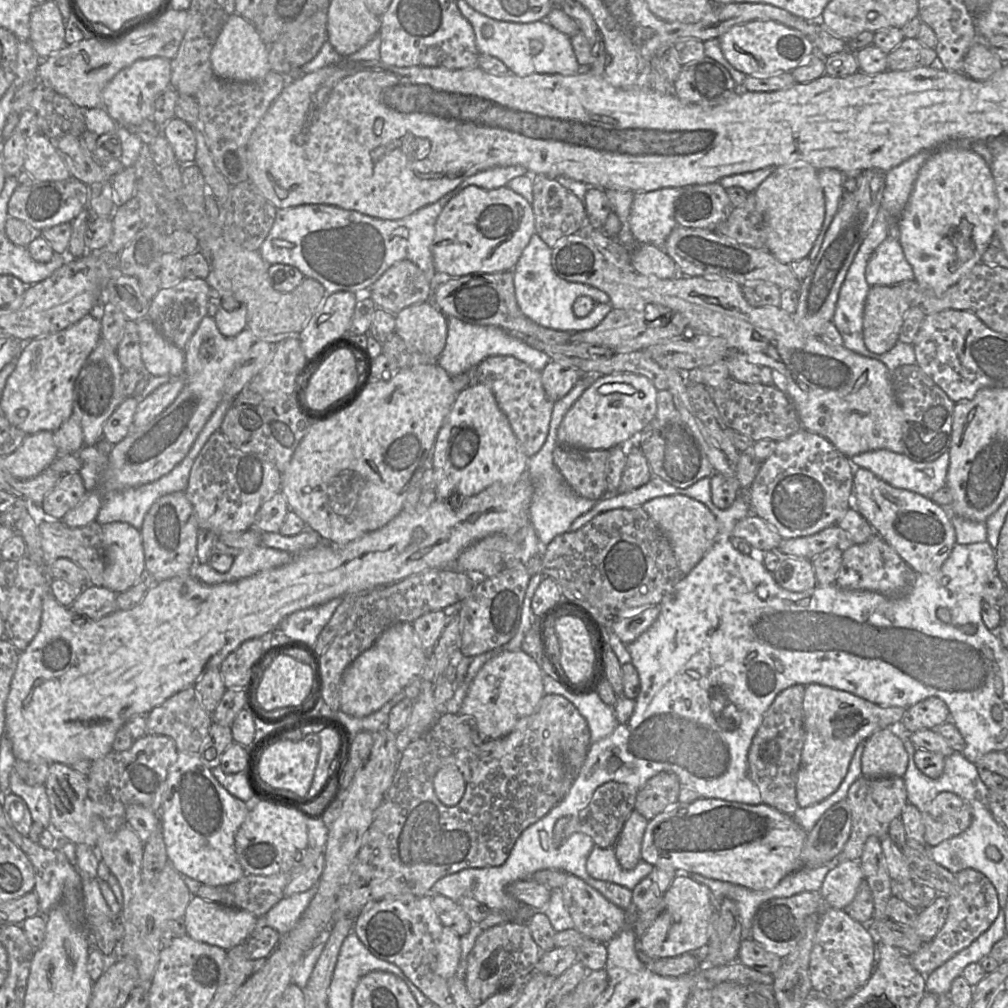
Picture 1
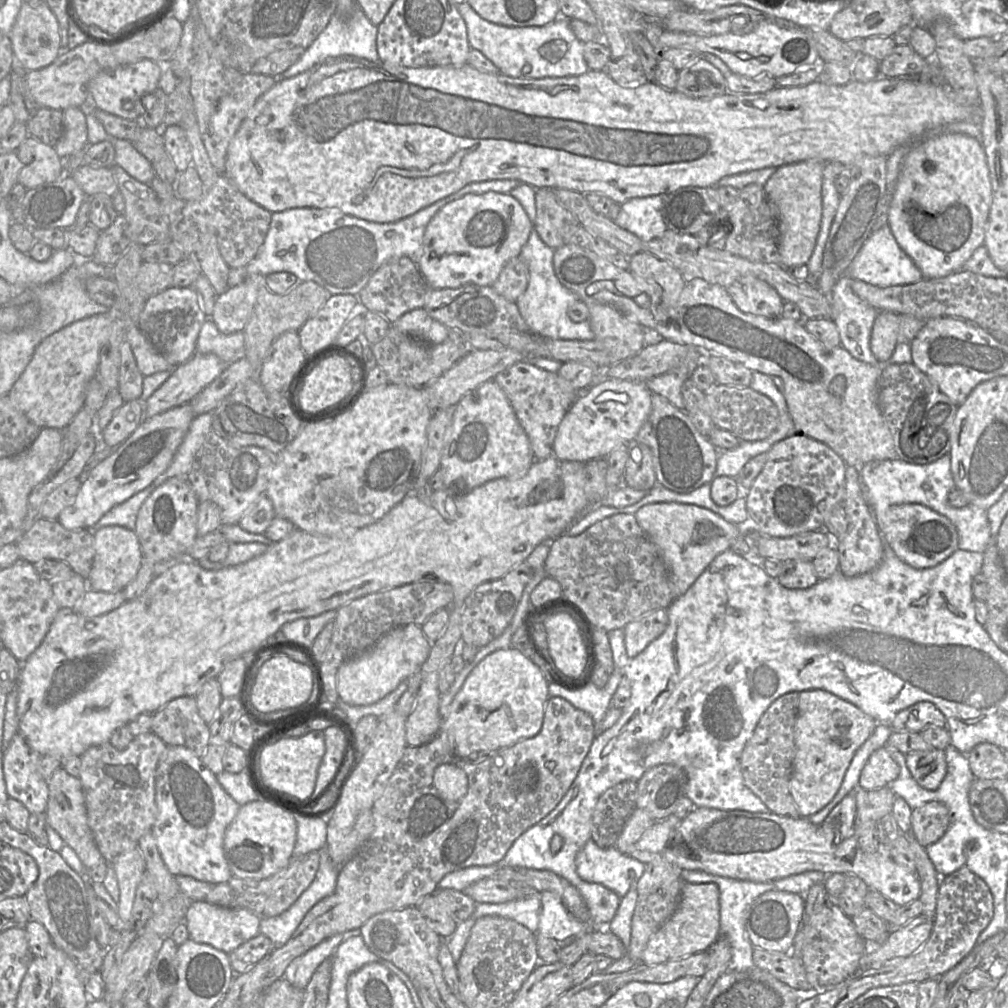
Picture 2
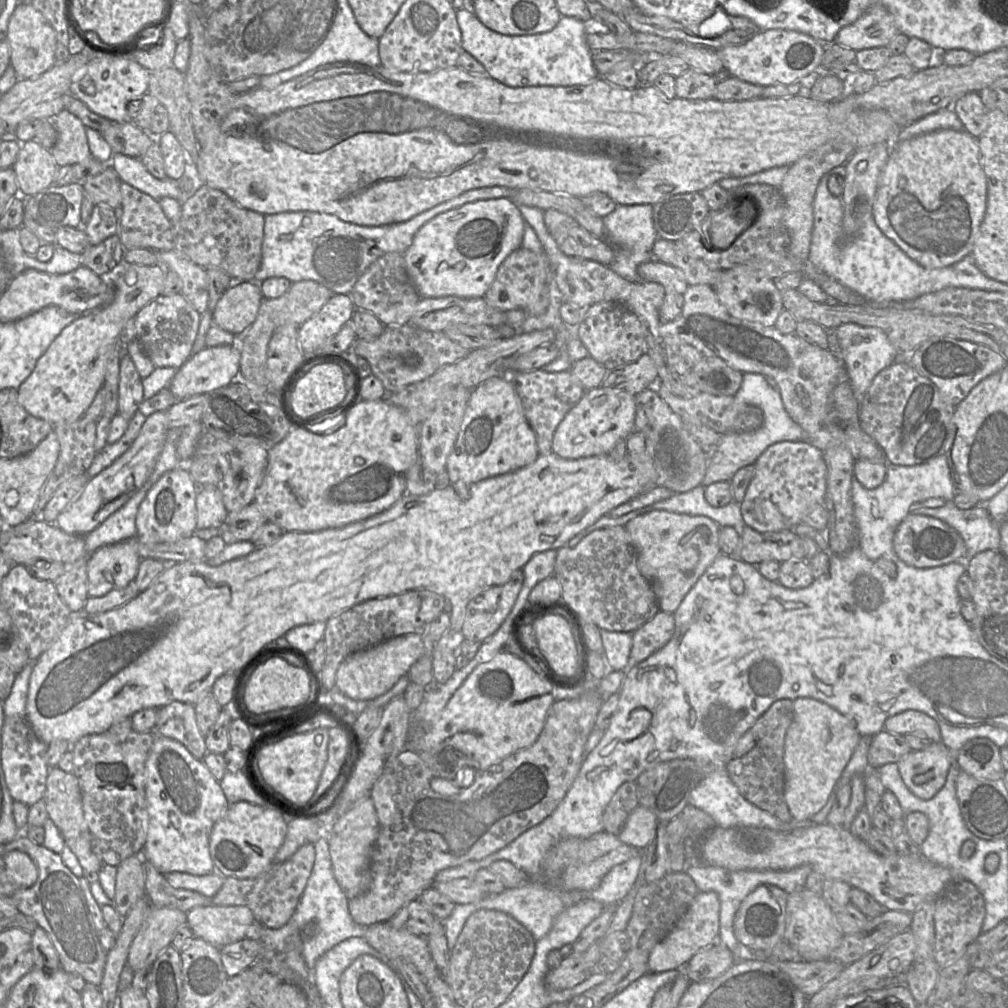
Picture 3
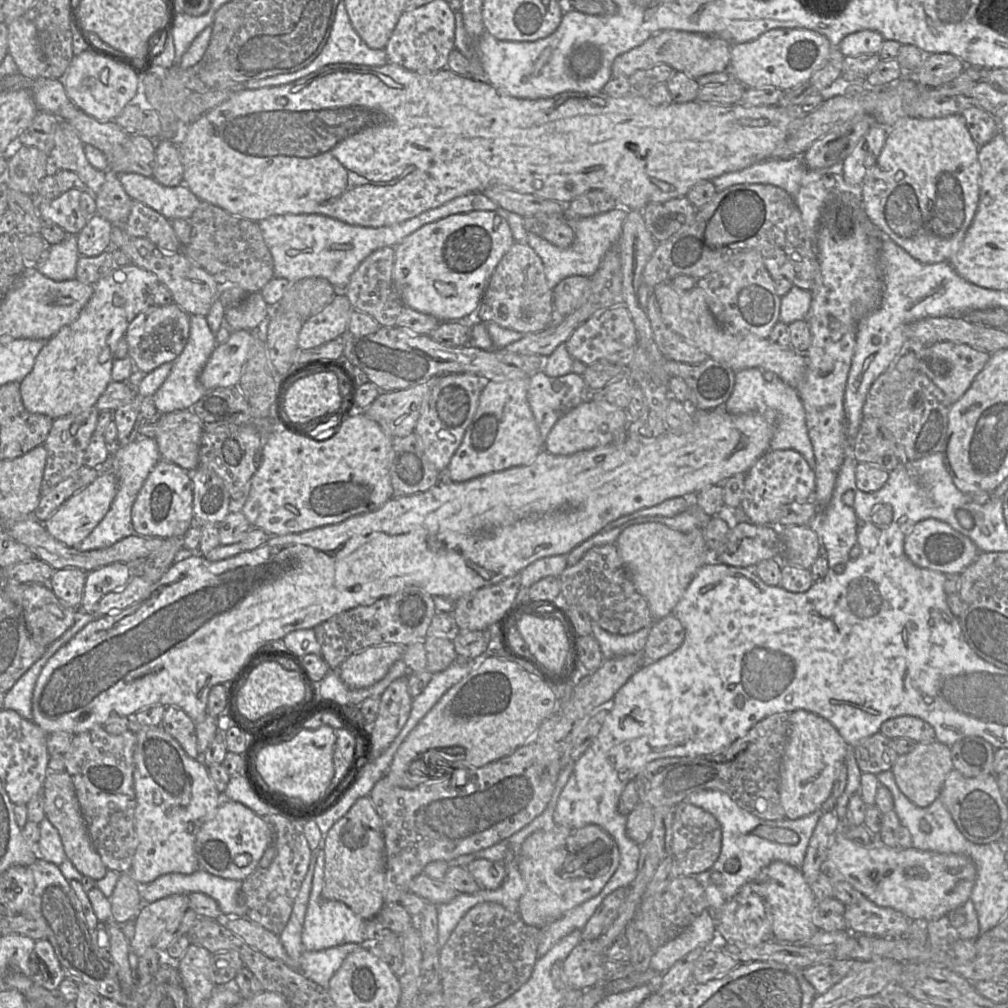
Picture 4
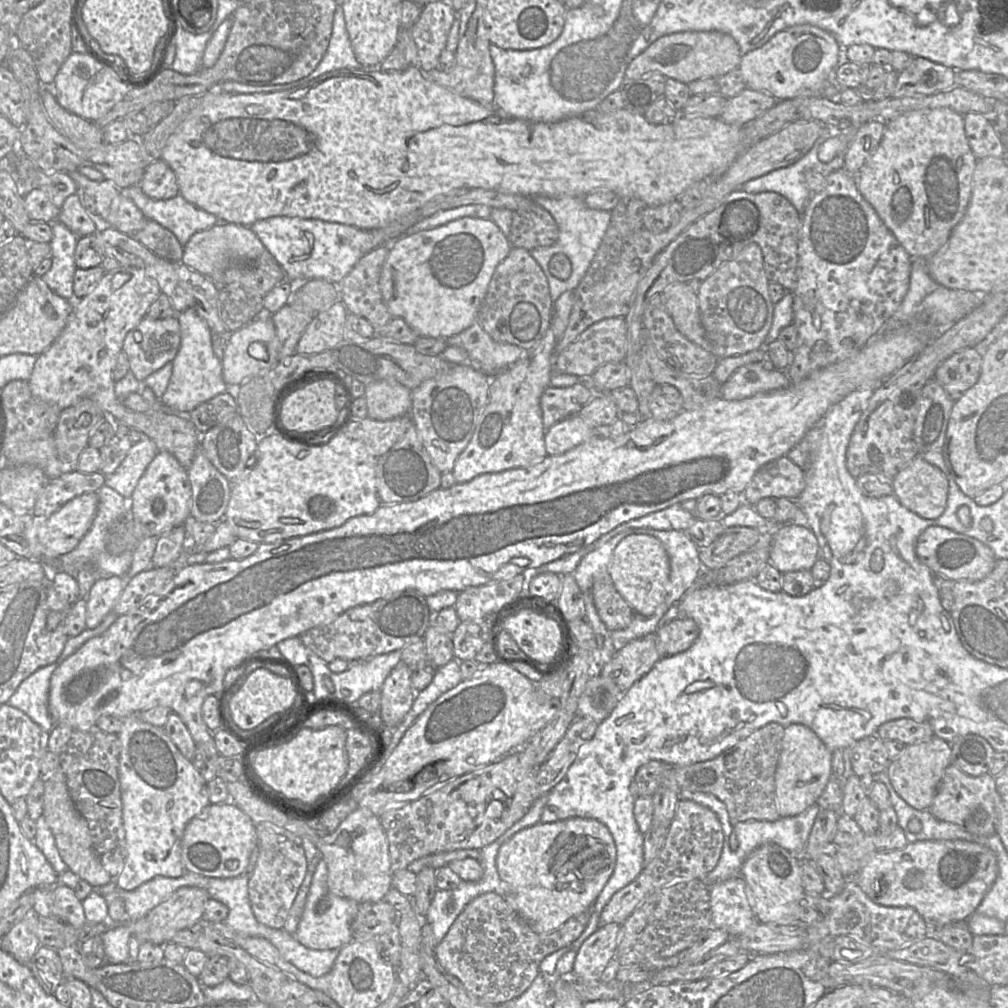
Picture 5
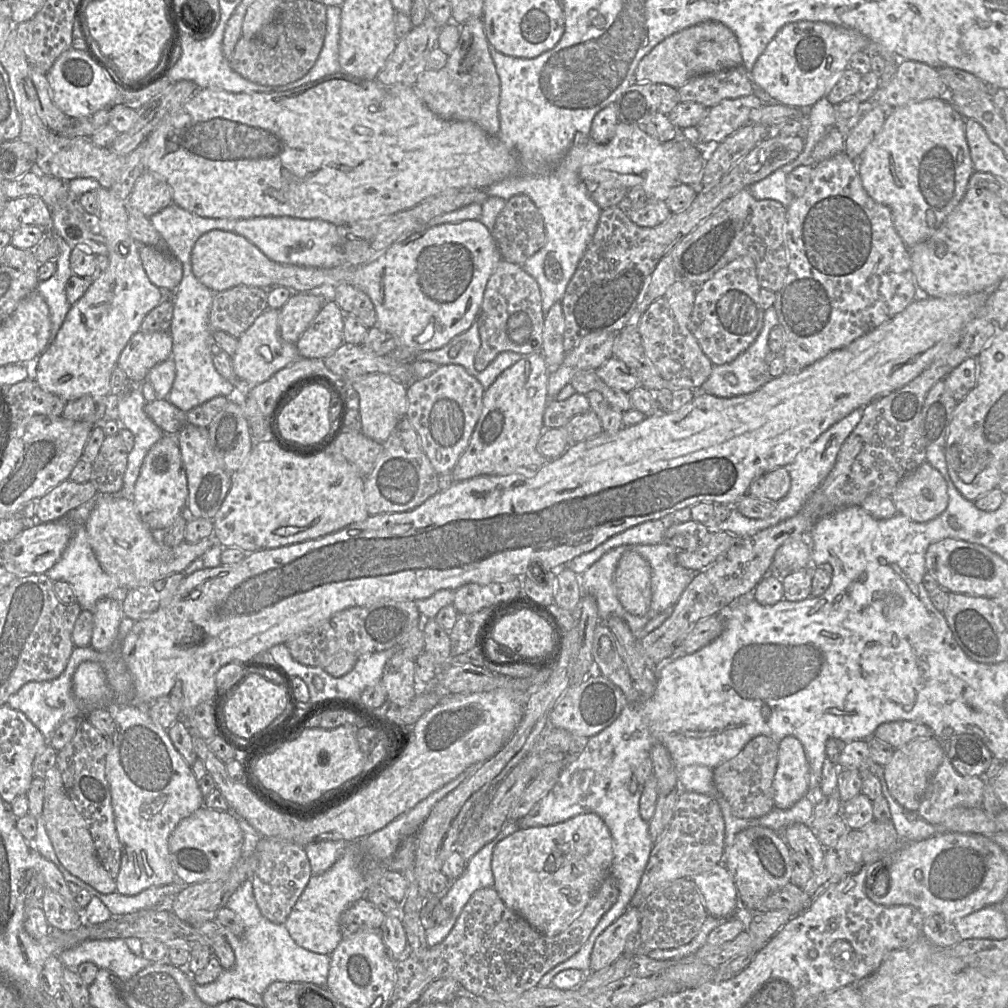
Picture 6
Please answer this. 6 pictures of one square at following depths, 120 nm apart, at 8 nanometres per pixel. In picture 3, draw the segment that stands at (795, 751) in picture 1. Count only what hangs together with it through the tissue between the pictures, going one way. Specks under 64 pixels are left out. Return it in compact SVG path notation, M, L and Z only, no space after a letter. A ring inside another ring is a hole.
M791 699L775 701L740 738L726 764L728 775L740 794L751 804L783 822L793 820L784 796L784 747L785 737L793 720L793 704L794 700Z

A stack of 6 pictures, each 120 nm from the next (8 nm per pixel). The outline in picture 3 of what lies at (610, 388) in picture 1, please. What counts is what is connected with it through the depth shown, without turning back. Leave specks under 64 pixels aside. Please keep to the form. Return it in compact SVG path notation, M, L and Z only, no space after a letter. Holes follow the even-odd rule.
M600 386L587 390L579 402L565 415L555 429L551 452L564 459L607 455L619 440L626 439L634 431L636 413L635 397L626 391Z

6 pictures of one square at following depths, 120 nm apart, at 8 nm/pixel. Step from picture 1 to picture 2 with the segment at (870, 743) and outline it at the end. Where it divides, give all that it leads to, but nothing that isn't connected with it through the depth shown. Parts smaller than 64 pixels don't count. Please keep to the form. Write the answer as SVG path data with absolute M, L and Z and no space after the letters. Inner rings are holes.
M881 747L874 751L863 767L858 787L876 790L888 786L899 775L900 767L892 759L888 748Z

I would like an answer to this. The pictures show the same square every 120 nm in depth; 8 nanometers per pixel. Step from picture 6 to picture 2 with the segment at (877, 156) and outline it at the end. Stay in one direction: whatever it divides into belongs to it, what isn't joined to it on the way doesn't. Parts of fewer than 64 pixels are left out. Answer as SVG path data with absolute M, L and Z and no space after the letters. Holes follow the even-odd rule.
M944 133L928 138L907 154L890 204L888 226L924 279L944 278L961 270L973 253L984 246L991 205L990 173L980 141L961 133Z

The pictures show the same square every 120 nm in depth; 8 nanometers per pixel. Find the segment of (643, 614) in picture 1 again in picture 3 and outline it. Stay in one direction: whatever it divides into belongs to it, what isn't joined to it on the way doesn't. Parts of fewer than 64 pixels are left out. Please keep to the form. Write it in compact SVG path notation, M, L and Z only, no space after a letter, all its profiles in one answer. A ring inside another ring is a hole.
M658 611L653 618L633 632L627 669L662 649L671 640L674 632L674 614Z

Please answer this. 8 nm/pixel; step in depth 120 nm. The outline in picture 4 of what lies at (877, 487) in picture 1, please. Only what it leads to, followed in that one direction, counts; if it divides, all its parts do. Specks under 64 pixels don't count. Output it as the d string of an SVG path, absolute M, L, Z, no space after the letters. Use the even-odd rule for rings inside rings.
M925 519L916 523L904 540L904 553L910 561L920 567L945 575L961 574L979 555L976 545L966 536L936 519Z

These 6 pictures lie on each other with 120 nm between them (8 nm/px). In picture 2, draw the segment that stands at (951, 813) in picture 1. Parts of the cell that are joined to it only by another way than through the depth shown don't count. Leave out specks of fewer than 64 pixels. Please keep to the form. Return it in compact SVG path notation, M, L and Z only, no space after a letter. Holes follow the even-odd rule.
M931 801L912 811L911 834L923 847L940 840L951 823L951 814L947 806Z

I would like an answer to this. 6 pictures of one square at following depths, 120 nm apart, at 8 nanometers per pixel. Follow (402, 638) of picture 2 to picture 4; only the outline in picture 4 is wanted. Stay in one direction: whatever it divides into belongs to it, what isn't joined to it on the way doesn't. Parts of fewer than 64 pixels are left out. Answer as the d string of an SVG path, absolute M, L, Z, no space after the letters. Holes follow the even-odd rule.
M383 644L368 647L347 657L337 669L341 680L351 689L363 689L382 680L391 666L403 658L405 647Z

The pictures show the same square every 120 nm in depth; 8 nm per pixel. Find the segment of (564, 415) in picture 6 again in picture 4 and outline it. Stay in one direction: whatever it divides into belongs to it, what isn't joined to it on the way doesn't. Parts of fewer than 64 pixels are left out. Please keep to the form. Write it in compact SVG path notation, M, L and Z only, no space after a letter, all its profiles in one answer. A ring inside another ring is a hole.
M540 370L529 377L527 399L543 444L557 421L591 393L583 377L574 372L550 377Z

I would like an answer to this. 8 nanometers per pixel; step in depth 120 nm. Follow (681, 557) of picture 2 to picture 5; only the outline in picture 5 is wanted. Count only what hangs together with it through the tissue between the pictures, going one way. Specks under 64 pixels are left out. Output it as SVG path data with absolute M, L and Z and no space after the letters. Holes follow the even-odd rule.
M631 534L615 547L608 573L618 593L635 613L649 617L655 613L667 595L670 561L659 539L646 534Z

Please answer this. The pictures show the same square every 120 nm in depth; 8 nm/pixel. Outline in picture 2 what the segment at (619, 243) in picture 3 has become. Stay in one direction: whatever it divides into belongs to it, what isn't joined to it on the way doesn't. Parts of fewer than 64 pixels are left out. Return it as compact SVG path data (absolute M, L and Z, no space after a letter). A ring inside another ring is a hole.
M663 195L631 198L620 205L613 221L643 241L661 237L667 230L662 217Z

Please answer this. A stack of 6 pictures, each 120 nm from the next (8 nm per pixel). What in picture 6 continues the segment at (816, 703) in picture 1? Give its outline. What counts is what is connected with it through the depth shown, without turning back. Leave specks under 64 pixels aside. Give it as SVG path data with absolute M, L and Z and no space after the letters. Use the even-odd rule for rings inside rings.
M786 736L779 743L776 773L773 780L775 807L788 809L800 799L810 796L810 766L802 743Z

